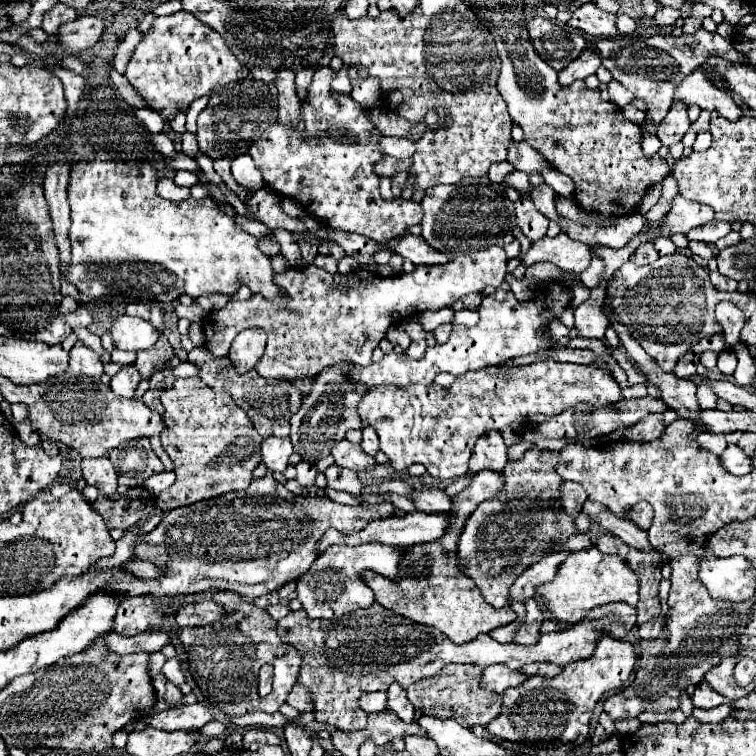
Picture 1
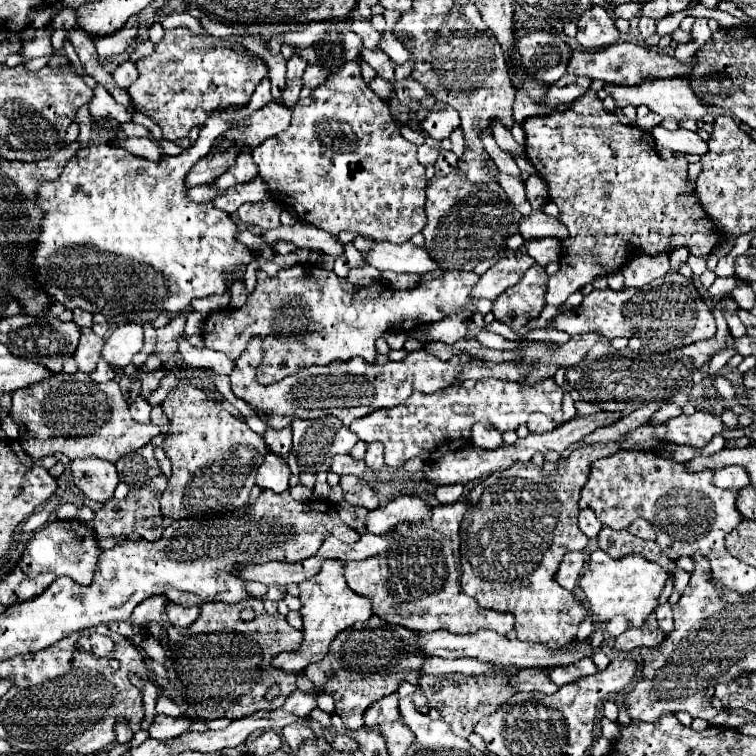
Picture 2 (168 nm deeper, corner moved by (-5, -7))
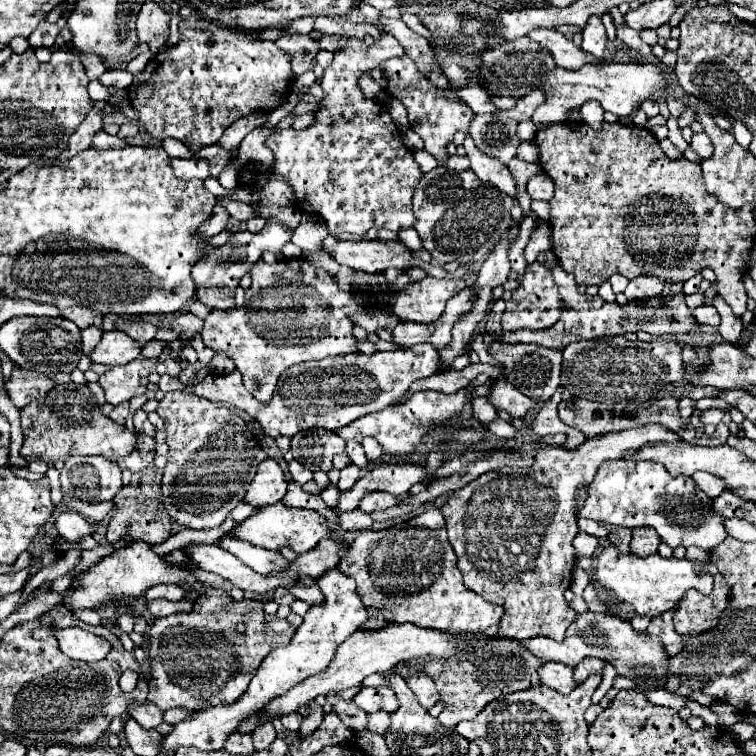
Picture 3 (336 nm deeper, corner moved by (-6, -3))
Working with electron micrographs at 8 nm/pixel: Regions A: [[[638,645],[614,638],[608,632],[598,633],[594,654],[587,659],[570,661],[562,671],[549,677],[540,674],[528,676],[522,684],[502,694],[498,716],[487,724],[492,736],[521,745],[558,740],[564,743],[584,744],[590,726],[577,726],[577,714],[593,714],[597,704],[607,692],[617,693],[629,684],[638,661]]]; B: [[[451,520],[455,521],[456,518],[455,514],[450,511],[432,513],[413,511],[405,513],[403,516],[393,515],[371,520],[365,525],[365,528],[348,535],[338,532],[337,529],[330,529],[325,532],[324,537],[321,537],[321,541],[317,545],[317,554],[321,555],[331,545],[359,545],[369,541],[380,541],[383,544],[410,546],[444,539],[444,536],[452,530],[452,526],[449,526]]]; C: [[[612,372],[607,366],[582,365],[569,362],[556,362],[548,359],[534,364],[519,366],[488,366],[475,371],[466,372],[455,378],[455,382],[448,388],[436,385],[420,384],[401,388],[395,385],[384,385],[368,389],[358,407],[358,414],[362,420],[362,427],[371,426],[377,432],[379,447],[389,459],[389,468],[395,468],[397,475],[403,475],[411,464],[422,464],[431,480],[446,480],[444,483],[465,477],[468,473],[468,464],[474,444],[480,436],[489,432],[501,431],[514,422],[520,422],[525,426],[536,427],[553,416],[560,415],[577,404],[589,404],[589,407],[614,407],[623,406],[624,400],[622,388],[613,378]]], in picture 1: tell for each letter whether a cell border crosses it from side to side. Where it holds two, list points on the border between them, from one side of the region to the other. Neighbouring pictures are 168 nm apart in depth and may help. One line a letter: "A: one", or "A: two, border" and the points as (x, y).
A: one
B: one
C: one

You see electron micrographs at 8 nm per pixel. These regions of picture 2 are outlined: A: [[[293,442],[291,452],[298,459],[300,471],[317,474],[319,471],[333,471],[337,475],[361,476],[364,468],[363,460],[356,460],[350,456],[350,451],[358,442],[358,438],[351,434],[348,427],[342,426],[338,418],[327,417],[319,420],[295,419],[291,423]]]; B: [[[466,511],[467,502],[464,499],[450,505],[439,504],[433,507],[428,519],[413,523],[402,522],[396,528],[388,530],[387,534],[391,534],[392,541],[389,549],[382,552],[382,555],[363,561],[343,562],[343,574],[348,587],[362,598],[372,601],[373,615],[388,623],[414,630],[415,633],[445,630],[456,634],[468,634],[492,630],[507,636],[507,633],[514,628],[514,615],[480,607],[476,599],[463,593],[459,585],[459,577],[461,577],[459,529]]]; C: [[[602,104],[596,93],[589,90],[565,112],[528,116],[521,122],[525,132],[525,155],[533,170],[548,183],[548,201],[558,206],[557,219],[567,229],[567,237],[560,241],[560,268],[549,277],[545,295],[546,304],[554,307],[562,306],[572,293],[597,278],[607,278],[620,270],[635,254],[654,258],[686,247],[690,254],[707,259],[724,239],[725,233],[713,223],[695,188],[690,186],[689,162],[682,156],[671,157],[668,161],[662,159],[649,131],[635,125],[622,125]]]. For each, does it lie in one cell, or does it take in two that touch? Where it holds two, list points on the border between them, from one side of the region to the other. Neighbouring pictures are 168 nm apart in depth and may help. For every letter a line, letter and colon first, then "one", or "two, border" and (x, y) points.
A: two, border (349, 454), (336, 454), (329, 461), (331, 470)
B: one
C: one

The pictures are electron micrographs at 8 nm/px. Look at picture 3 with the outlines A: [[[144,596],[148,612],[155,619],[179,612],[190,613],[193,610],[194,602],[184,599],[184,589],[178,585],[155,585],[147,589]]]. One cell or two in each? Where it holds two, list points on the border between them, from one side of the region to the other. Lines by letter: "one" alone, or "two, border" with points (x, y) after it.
A: two, border (183, 598), (155, 598), (147, 602)

